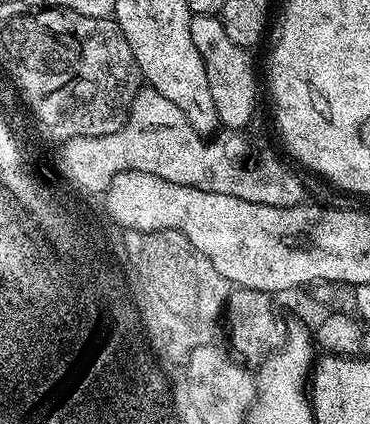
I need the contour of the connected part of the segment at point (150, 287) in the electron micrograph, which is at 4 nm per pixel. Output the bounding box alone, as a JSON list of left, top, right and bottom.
[136,229,232,363]

